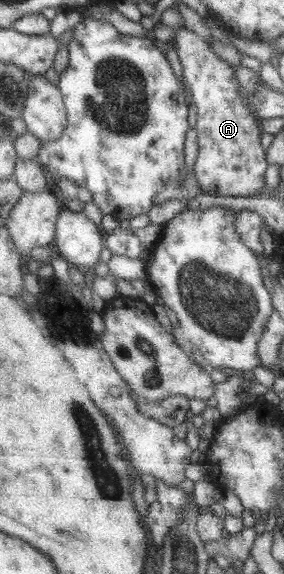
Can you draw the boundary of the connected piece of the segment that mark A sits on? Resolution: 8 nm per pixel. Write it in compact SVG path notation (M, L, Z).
M186 27L173 29L183 78L196 110L197 156L193 174L203 193L217 196L261 195L265 187L265 148L259 141L260 121L242 104L234 68L216 57L204 39Z

